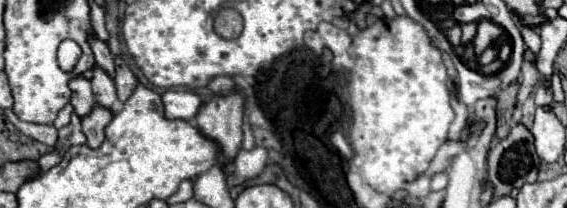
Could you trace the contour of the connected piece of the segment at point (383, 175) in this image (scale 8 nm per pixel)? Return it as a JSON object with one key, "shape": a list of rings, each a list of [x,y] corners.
{"shape":[[[397,16],[361,30],[353,38],[349,54],[355,60],[349,78],[353,110],[349,138],[355,154],[363,158],[361,178],[379,190],[415,180],[427,170],[453,120],[441,52],[431,46],[431,38],[417,22],[409,16]]]}

